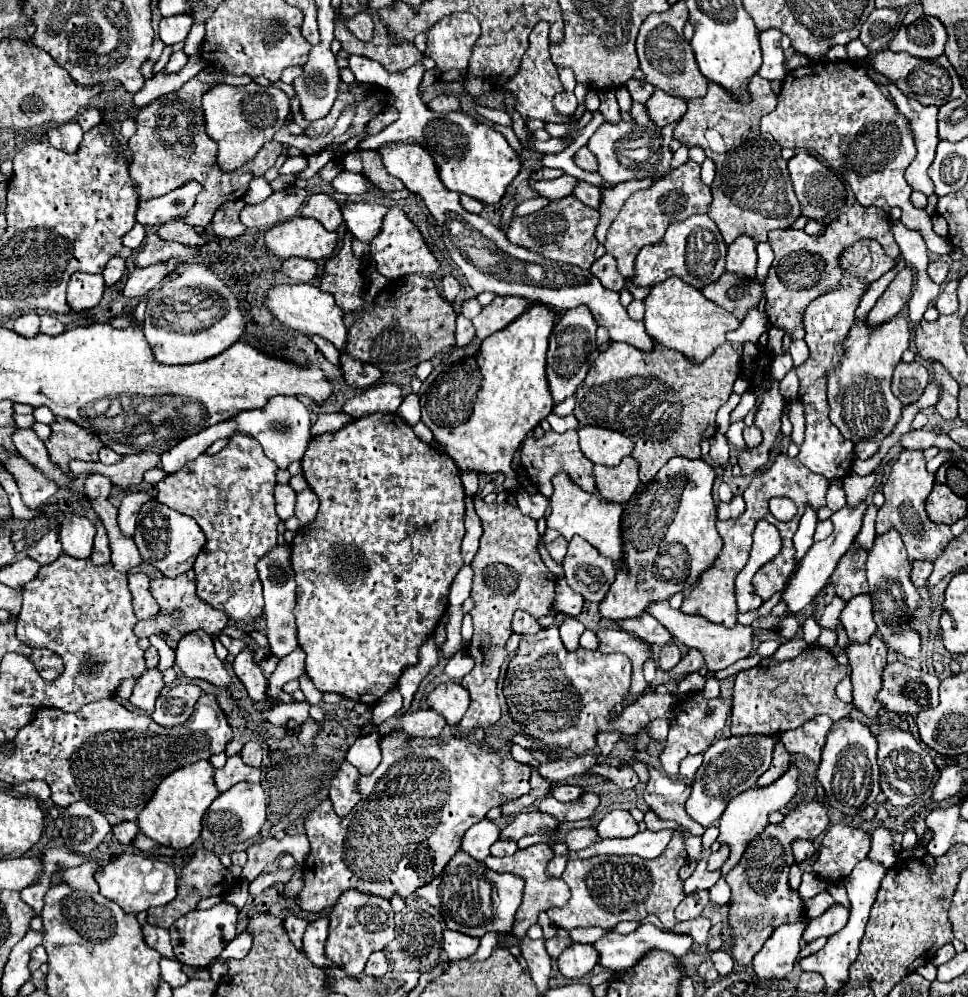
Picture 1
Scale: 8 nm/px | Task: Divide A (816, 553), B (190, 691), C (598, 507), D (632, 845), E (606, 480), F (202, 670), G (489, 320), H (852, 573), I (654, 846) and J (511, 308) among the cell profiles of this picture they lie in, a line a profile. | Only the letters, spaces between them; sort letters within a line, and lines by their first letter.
A
B
C
D I
E
F
G J
H

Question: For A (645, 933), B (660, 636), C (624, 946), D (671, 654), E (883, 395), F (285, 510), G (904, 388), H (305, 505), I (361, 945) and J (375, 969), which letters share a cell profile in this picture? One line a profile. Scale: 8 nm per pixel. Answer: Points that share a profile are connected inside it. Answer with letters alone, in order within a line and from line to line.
A C
B
D
E
F
G
H
I
J

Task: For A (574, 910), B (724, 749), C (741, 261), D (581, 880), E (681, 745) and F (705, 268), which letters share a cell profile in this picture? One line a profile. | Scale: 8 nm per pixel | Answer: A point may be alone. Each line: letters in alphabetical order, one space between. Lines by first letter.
A D
B
C
E
F

